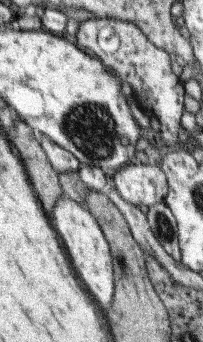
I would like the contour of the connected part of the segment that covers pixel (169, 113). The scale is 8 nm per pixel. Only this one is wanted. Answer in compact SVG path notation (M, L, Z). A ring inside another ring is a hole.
M90 18L80 23L76 45L92 53L94 57L100 57L104 65L122 79L124 85L132 87L133 99L138 102L139 107L150 114L150 117L158 119L162 146L166 145L168 149L174 150L180 133L180 117L184 112L186 91L179 77L172 71L172 55L154 45L134 23L108 18Z

